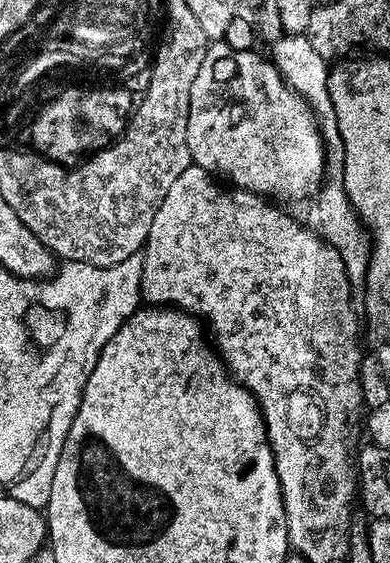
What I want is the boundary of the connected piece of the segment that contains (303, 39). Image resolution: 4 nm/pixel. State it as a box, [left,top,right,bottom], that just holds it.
[271,34,372,284]

